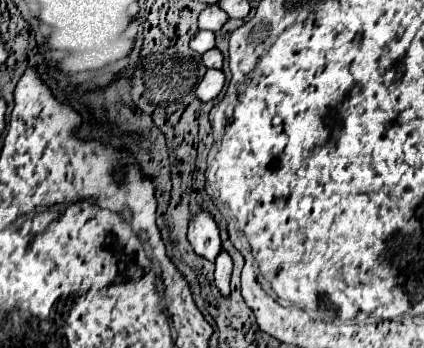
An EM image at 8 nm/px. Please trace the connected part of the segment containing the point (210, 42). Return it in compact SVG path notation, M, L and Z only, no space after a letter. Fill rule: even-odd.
M198 30L194 34L194 38L190 40L190 48L200 54L212 50L214 46L216 46L216 36L214 36L214 32L208 32L208 30Z

